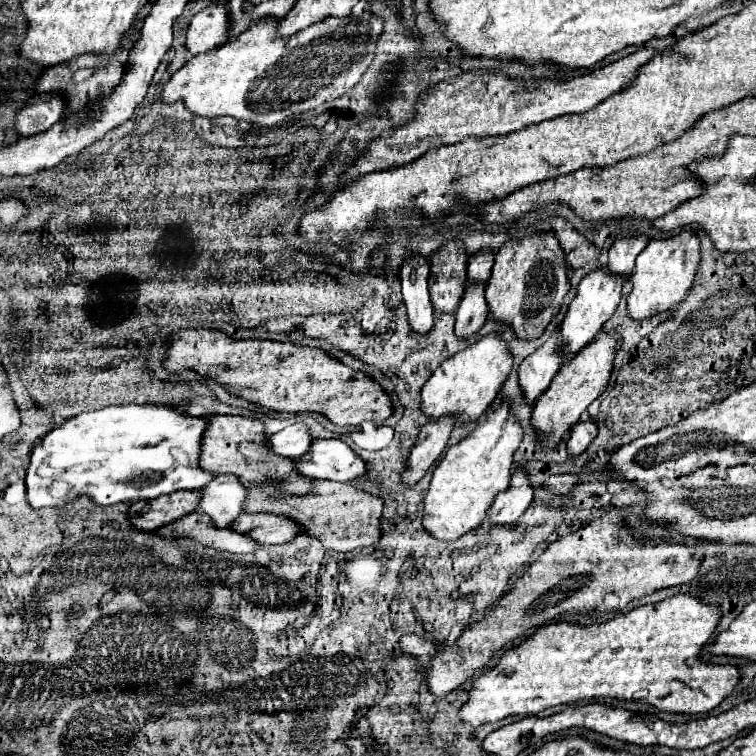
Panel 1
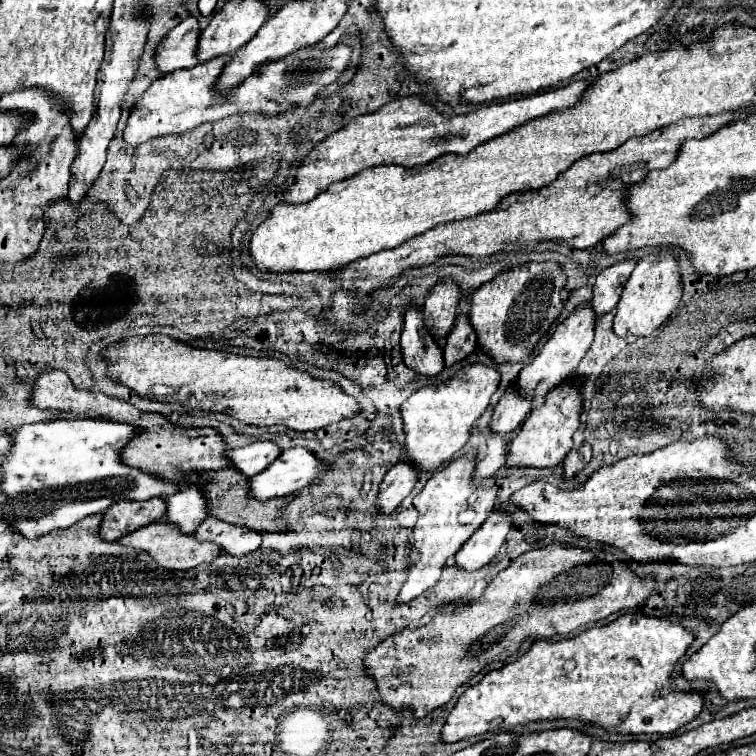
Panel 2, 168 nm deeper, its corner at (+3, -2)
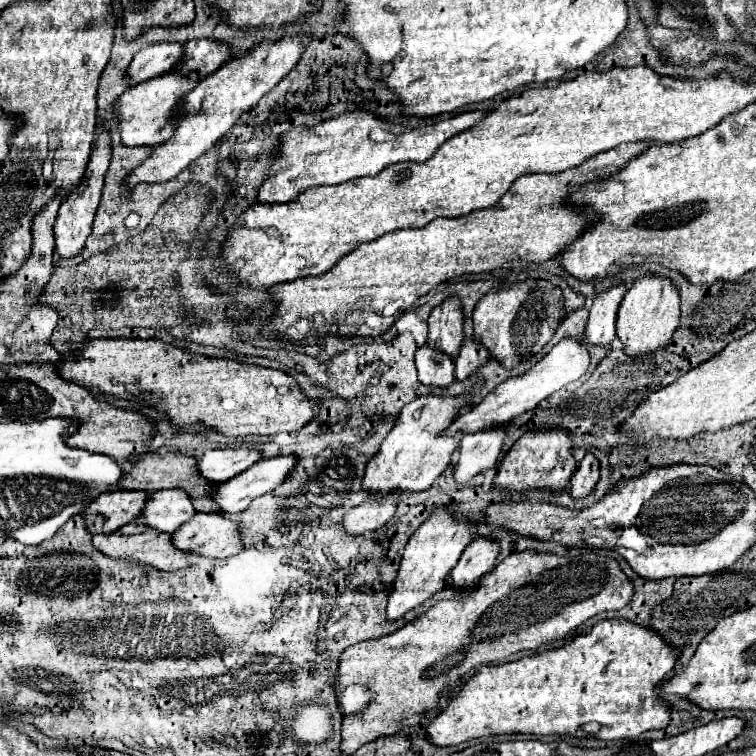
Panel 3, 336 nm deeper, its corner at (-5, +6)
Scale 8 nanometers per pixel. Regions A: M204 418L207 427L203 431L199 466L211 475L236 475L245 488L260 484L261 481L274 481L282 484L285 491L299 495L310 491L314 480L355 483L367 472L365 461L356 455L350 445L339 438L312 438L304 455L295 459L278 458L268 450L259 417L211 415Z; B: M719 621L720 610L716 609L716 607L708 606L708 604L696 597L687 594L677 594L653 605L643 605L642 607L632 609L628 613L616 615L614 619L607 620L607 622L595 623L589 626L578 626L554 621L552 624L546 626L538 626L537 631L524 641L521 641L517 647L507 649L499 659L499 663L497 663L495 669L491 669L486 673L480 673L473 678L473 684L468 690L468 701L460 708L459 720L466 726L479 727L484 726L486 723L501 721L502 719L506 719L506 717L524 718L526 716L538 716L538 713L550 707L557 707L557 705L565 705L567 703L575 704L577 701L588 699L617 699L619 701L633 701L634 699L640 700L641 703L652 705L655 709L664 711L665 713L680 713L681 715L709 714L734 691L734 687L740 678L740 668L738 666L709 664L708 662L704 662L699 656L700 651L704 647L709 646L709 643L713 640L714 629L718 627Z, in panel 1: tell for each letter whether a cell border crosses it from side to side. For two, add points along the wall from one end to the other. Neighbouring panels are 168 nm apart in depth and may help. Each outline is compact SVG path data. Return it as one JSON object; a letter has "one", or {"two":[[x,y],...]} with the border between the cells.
{"A":{"two":[[292,459],[292,470],[313,480]]},"B":"one"}

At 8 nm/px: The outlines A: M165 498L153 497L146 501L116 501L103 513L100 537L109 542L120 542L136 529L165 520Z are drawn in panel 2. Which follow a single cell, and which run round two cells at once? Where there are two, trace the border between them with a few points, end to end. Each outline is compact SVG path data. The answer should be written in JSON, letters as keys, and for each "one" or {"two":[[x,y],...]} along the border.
{"A":"one"}

